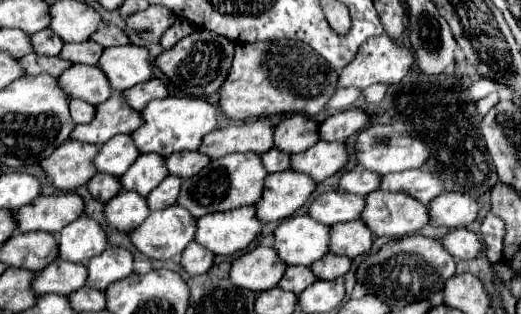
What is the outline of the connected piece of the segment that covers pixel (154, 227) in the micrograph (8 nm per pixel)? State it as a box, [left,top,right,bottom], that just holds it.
[130,205,194,261]

